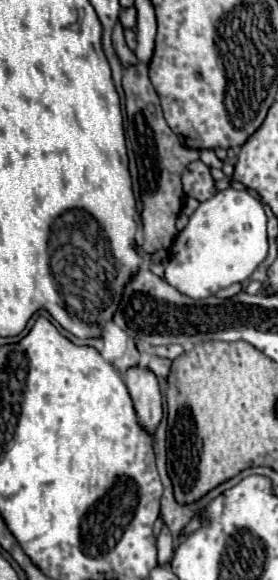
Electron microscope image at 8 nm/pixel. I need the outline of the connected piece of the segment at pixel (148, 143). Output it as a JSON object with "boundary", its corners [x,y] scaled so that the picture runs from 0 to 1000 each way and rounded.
{"boundary":[[[489,109],[460,116],[439,133],[439,150],[453,160],[453,195],[460,195],[453,229],[475,247],[475,260],[489,267],[489,284],[511,316],[511,347],[518,347],[511,391],[518,391],[518,416],[525,416],[518,426],[525,433],[604,429],[640,405],[626,381],[647,367],[655,343],[662,343],[647,302],[676,281],[712,274],[712,260],[669,257],[590,209],[568,164],[532,136],[532,112]]]}

